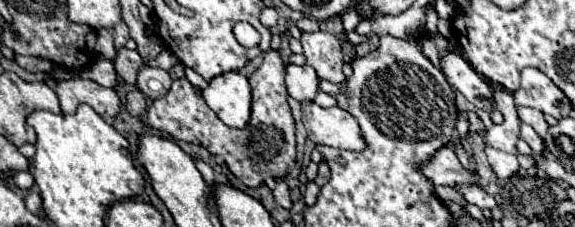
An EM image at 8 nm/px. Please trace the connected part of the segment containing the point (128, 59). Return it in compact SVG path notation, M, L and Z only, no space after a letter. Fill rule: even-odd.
M122 47L122 49L118 49L118 53L116 53L114 67L116 67L116 73L118 73L126 83L134 85L138 71L144 67L144 61L142 61L142 57L138 55L138 51L130 51L130 49Z

